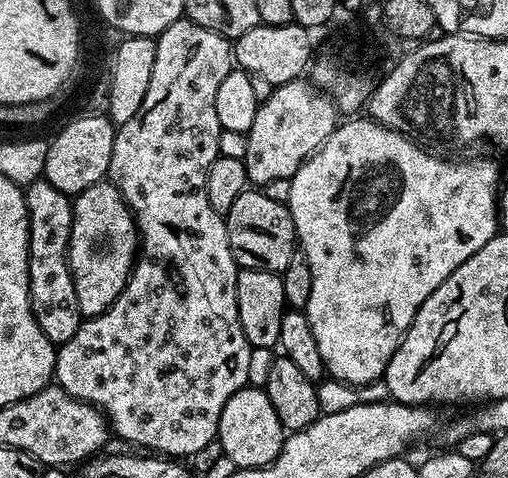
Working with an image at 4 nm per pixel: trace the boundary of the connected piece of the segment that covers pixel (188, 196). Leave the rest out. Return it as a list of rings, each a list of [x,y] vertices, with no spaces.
[[[179,20],[172,23],[168,28],[164,28],[162,34],[156,38],[156,64],[152,64],[152,80],[148,84],[148,93],[144,96],[144,104],[140,104],[140,112],[136,112],[136,116],[132,116],[132,120],[128,120],[128,124],[117,127],[114,135],[114,143],[112,144],[112,160],[110,161],[109,181],[114,183],[114,187],[121,192],[124,200],[129,204],[131,210],[134,211],[134,220],[138,224],[138,232],[140,235],[140,257],[135,261],[134,271],[130,273],[130,279],[126,282],[126,287],[120,292],[118,299],[113,302],[103,314],[95,314],[87,317],[83,321],[82,326],[76,332],[76,336],[72,336],[72,340],[61,343],[57,347],[56,357],[54,359],[54,378],[57,385],[61,386],[64,392],[68,392],[76,400],[87,402],[90,406],[96,406],[108,419],[108,425],[115,435],[119,434],[126,442],[131,442],[131,447],[141,448],[146,452],[153,452],[158,456],[169,456],[175,460],[189,459],[189,454],[198,454],[205,448],[209,442],[213,443],[218,437],[218,425],[220,424],[220,412],[224,412],[224,404],[228,404],[228,400],[237,390],[243,390],[248,385],[250,377],[248,376],[248,364],[250,363],[250,352],[252,347],[248,344],[248,340],[244,336],[244,328],[240,328],[240,312],[236,304],[236,280],[238,279],[238,271],[240,269],[238,262],[234,258],[232,248],[228,244],[228,232],[226,231],[226,220],[223,215],[217,214],[212,208],[212,204],[208,204],[208,192],[206,191],[206,173],[212,163],[220,156],[218,153],[218,145],[220,144],[220,132],[223,130],[220,120],[216,116],[216,92],[220,92],[220,84],[224,80],[224,76],[228,76],[232,69],[232,42],[231,39],[220,36],[216,32],[212,32],[208,28],[200,28],[200,24],[189,20]]]

